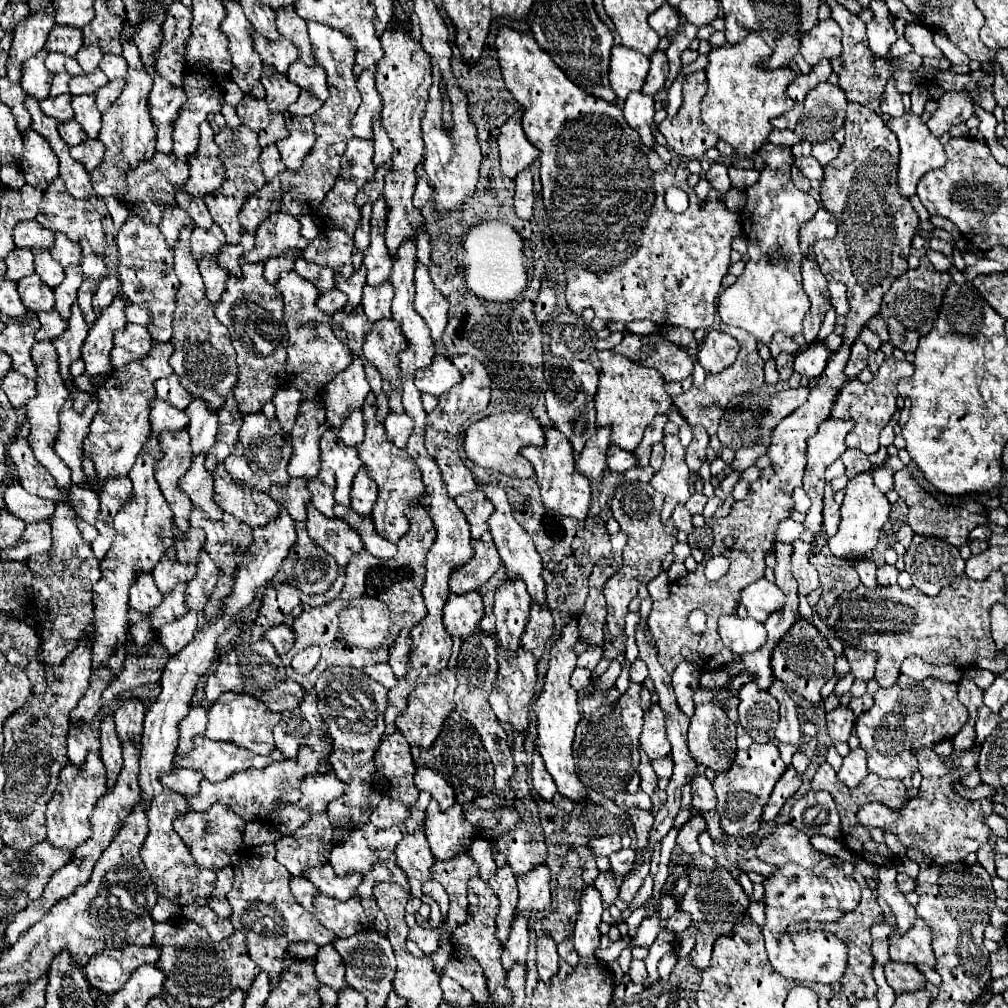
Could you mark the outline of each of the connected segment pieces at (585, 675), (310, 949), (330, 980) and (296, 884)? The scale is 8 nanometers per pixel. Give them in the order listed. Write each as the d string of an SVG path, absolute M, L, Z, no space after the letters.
M576 668L574 672L572 672L572 686L576 688L576 690L582 690L582 688L588 688L590 686L590 676L592 676L592 672L588 670L588 668Z
M298 942L298 944L290 944L288 948L290 954L294 956L302 956L302 958L312 958L316 954L316 946L310 942Z
M332 944L322 946L314 960L316 960L316 978L322 984L334 990L344 990L348 986L344 978L344 962L340 960L340 954Z
M292 878L290 880L290 890L292 890L296 902L302 908L306 908L306 912L314 912L312 898L318 894L318 890L316 890L316 886L310 880L306 880L306 878Z

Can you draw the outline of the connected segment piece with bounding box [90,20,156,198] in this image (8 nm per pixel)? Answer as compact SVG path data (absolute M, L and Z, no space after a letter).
M128 20L124 22L122 56L128 62L126 86L124 86L124 92L120 94L120 98L116 100L116 104L112 104L112 108L102 114L102 128L100 128L98 140L106 146L106 154L104 154L102 164L90 172L94 192L102 198L106 198L106 196L124 198L124 194L128 192L128 182L126 182L128 170L136 168L144 160L150 160L156 152L156 126L150 120L150 108L148 108L148 92L152 90L152 76L144 68L144 62L142 62L142 56L140 56L136 44L130 42L130 36L134 36L138 28L140 28L140 24L130 24Z

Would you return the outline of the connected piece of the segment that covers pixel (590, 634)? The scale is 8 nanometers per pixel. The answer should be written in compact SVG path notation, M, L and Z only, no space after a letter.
M618 532L612 536L612 554L602 566L594 566L594 572L590 574L590 592L586 598L584 612L578 618L580 624L580 638L586 640L588 644L602 644L604 640L604 626L606 626L606 598L602 594L604 582L616 574L622 566L622 546L626 544L624 532Z

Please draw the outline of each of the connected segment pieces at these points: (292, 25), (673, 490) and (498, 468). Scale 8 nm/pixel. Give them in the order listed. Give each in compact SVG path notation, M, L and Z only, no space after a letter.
M278 8L276 10L276 26L282 36L290 36L290 40L296 44L300 50L300 60L308 66L314 66L314 54L312 54L312 44L308 40L306 32L306 22L296 14L294 8Z
M664 436L662 444L666 446L666 456L662 468L652 476L650 484L654 490L664 494L664 510L662 520L668 522L670 514L678 504L686 504L690 498L690 470L684 462L684 446L680 444L678 436Z
M502 412L502 414L492 414L482 420L476 420L468 426L466 438L464 438L464 452L474 464L482 468L490 468L494 472L502 472L510 478L530 478L532 476L532 464L520 454L520 448L524 446L542 448L544 430L534 416L522 414L522 412Z

